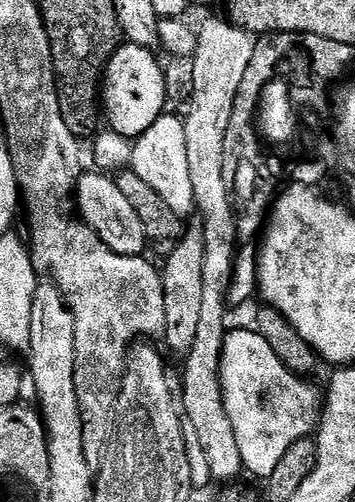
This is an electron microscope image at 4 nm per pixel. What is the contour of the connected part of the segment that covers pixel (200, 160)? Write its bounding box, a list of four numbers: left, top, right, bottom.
[181,18,256,486]

